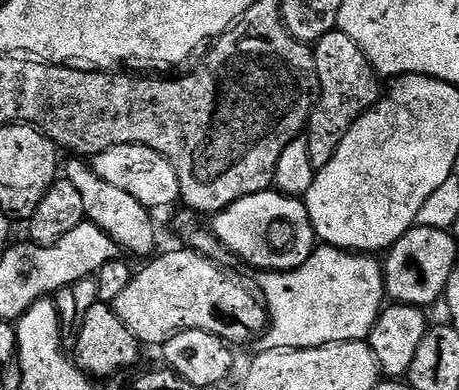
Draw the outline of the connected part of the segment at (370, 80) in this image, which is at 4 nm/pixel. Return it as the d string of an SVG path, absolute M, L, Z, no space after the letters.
M340 29L325 34L319 42L313 43L312 49L318 73L318 100L310 113L304 136L308 140L308 153L312 156L312 168L317 172L336 156L336 148L340 148L344 136L348 136L352 124L377 104L380 75L366 59L366 53Z

